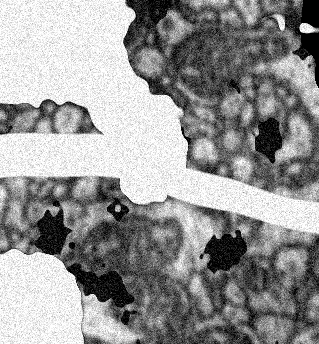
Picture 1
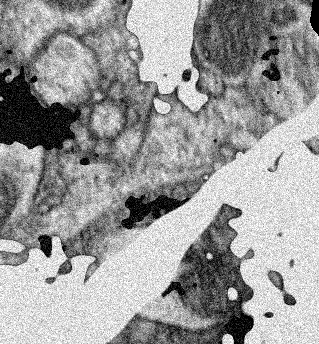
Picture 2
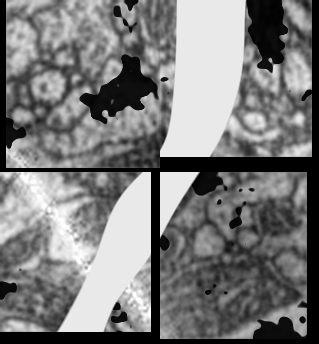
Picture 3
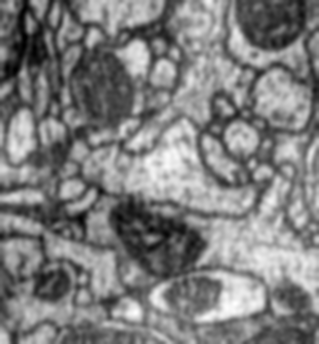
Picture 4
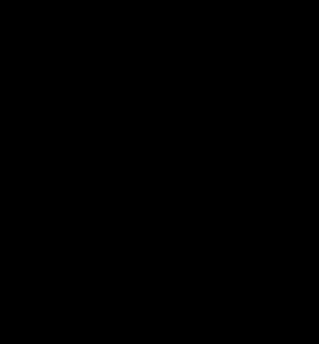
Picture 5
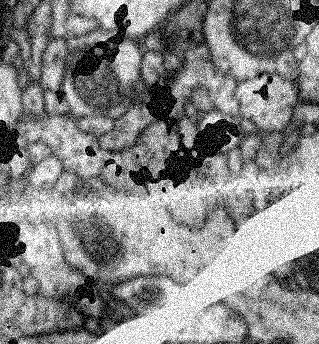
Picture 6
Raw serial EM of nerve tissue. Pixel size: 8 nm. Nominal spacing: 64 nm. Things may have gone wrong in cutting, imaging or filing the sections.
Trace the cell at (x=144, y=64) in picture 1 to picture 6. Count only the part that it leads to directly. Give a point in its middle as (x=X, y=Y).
(x=151, y=69)

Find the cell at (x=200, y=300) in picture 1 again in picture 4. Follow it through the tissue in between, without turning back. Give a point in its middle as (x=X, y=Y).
(x=126, y=308)

